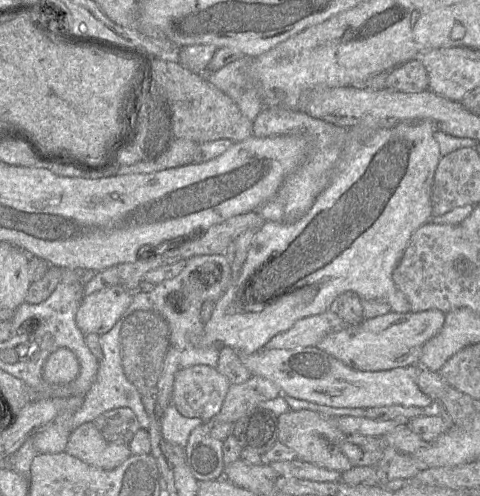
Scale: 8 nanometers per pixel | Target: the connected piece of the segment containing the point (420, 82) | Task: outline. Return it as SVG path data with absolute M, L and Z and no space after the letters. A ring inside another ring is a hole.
M417 59L393 68L389 71L385 82L385 89L402 93L416 93L428 90L428 88L427 71Z

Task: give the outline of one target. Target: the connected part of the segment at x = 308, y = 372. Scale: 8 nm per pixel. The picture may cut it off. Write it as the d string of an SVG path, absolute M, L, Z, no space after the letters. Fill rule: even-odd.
M316 346L294 349L262 349L242 355L241 361L252 375L275 383L282 394L334 408L373 408L401 405L434 410L436 401L417 385L422 366L413 365L385 371L359 371Z

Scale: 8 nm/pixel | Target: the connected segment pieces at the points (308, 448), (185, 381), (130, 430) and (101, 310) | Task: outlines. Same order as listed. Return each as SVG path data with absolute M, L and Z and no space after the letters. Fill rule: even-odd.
M290 409L279 415L277 422L278 441L294 450L298 459L341 473L353 467L340 449L340 443L347 435L337 427L334 417L307 409Z
M183 367L176 373L171 401L183 416L207 422L221 409L230 386L216 367Z
M127 407L109 410L93 422L106 440L118 444L128 445L140 429L135 413Z
M115 285L84 296L75 315L78 328L85 335L107 333L132 303L133 292Z

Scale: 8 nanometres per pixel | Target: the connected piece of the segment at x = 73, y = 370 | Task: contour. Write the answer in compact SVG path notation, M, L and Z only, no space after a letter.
M66 347L51 353L45 361L42 378L45 384L64 385L72 382L79 373L76 355Z

